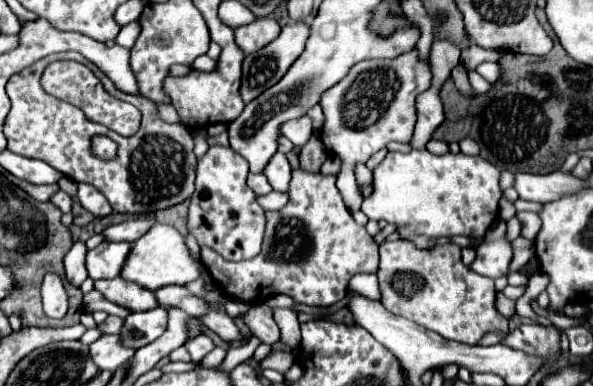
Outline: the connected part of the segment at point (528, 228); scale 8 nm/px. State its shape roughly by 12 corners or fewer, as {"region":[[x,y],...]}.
{"region":[[516,213],[522,221],[522,237],[534,241],[540,229],[536,213]]}

